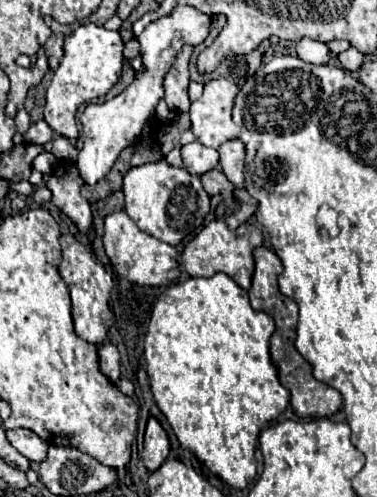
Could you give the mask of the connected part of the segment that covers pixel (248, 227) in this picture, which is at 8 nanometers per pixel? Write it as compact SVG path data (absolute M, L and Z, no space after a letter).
M211 221L209 225L205 225L201 229L201 233L187 243L187 247L183 249L183 265L185 271L191 277L213 277L215 273L223 271L227 273L231 279L235 279L235 283L243 289L251 287L251 277L253 277L253 269L255 269L255 261L253 261L253 249L259 247L263 241L261 231L257 227L253 227L251 223L243 223L239 229L231 231L223 221Z

